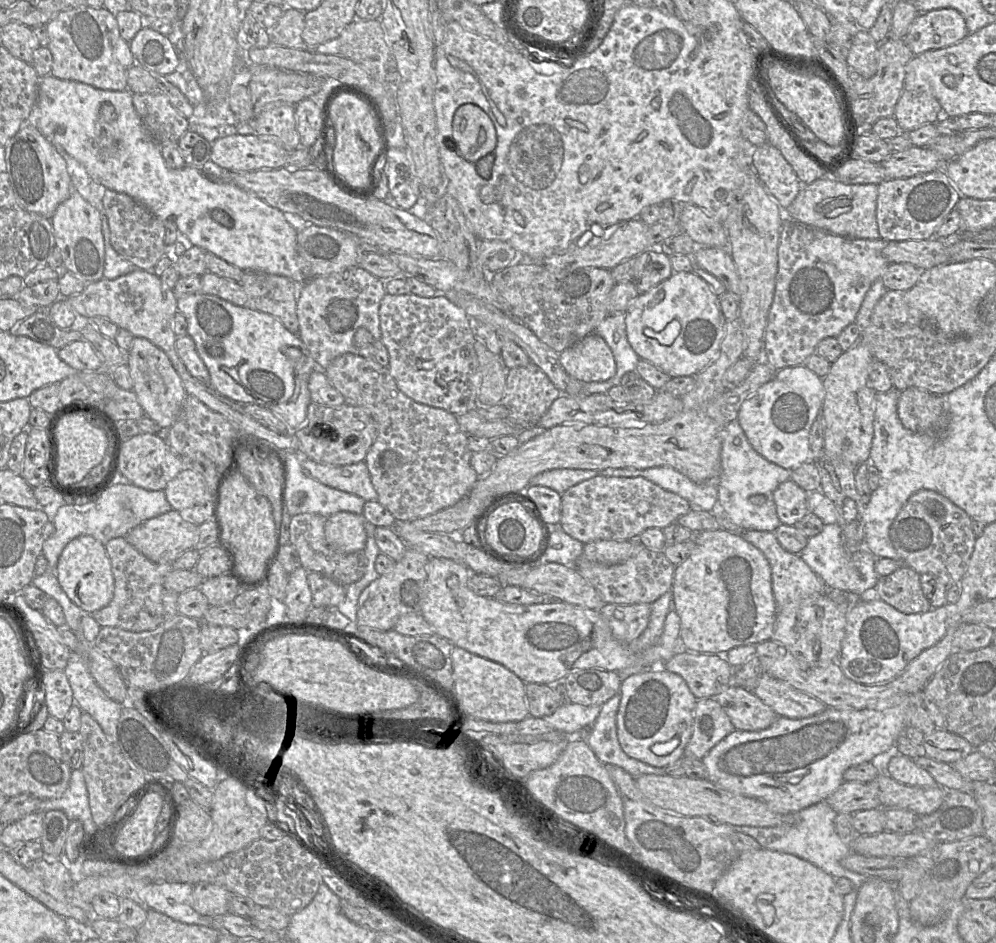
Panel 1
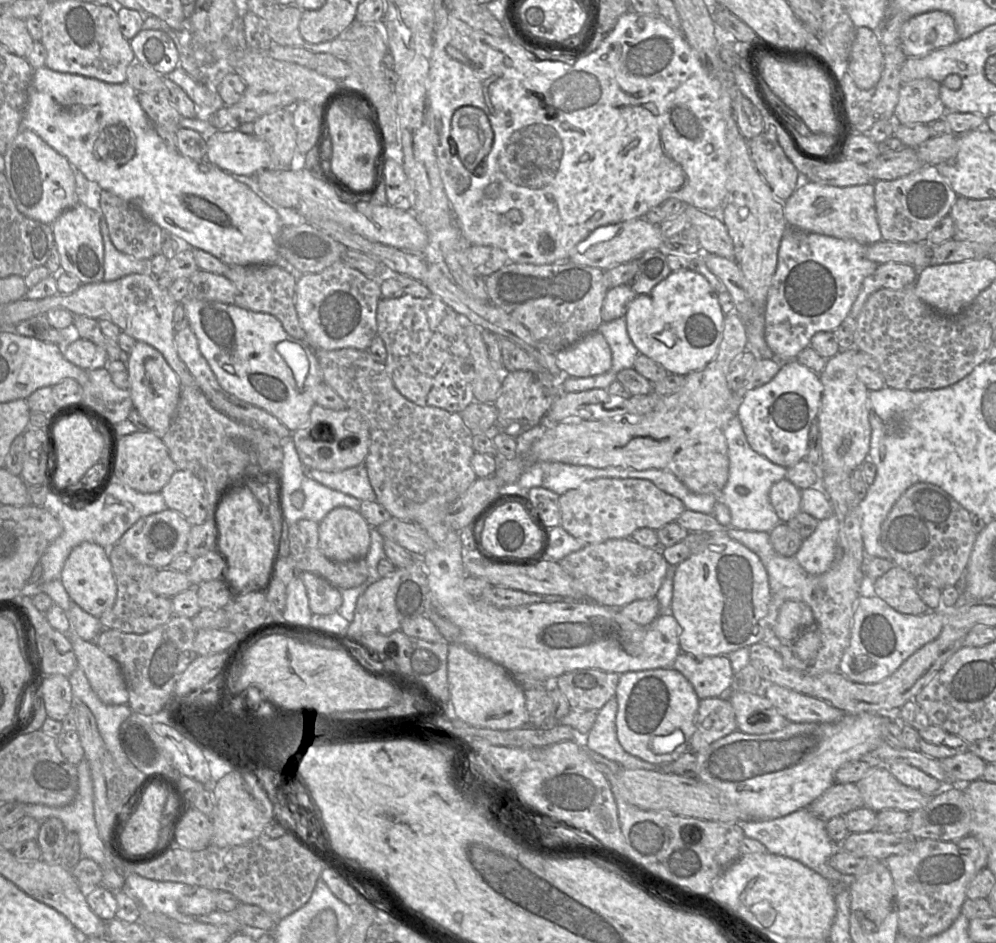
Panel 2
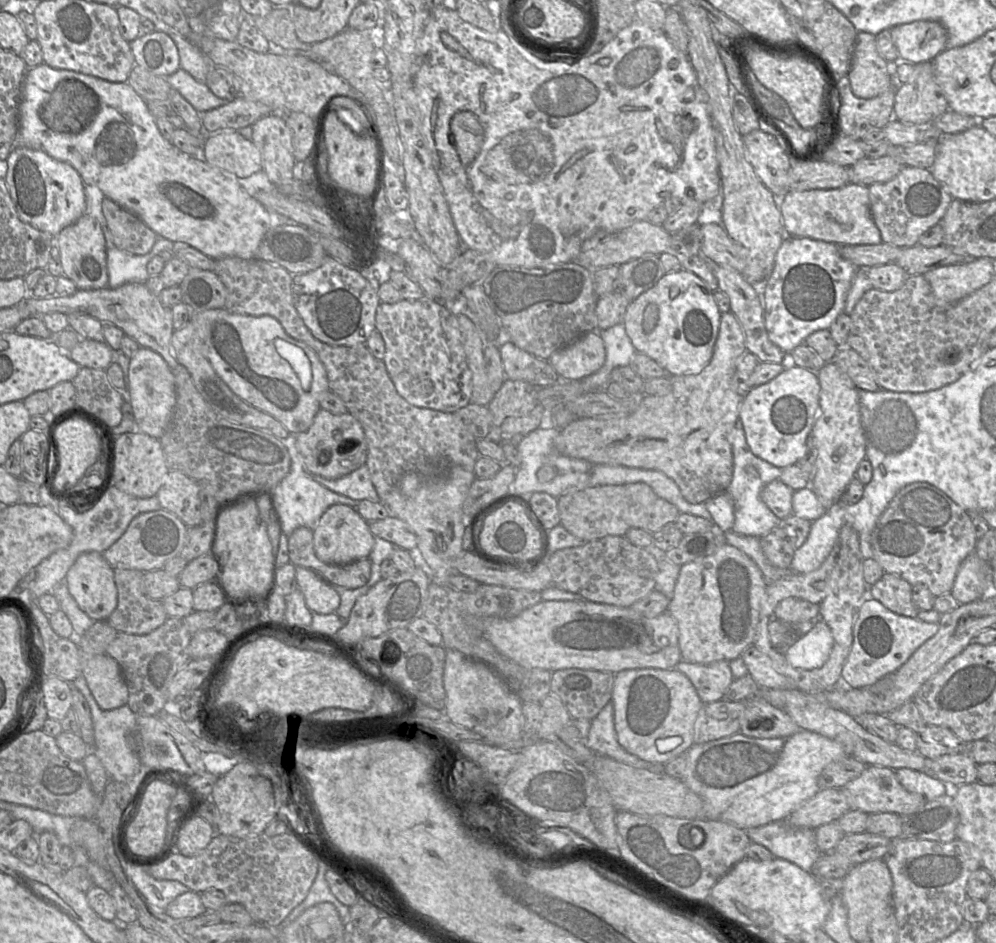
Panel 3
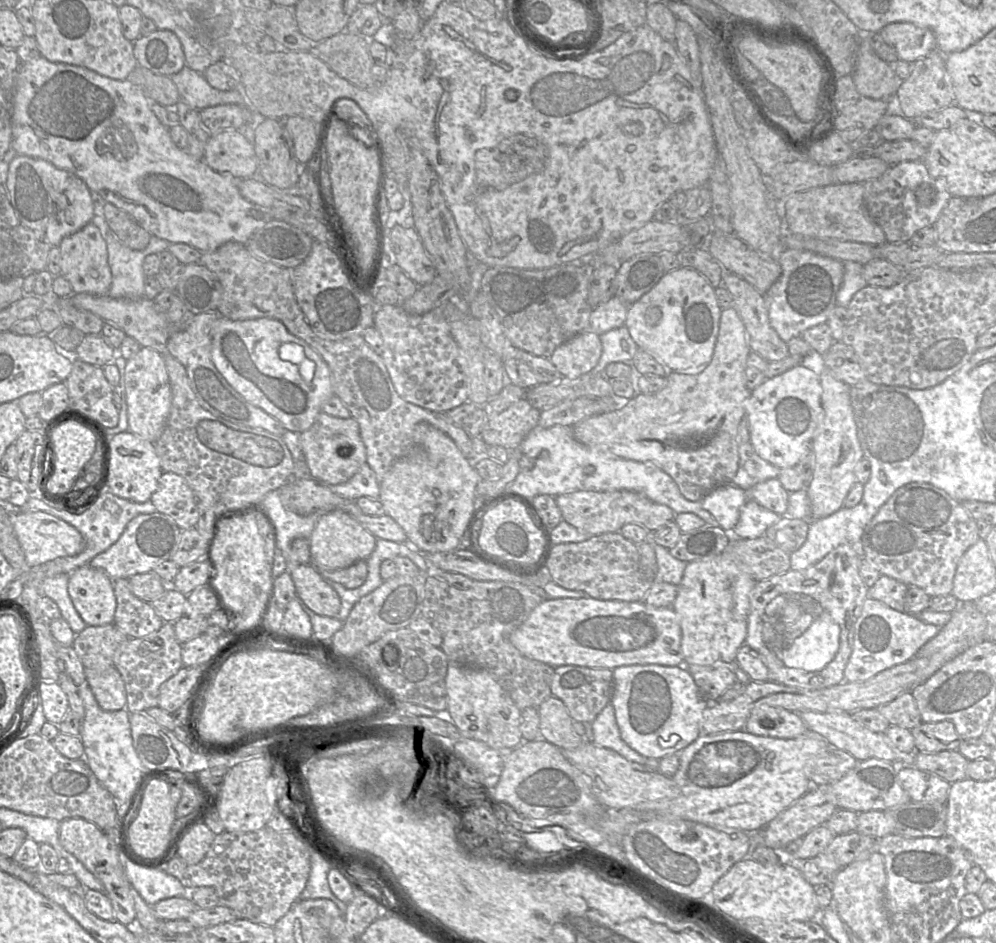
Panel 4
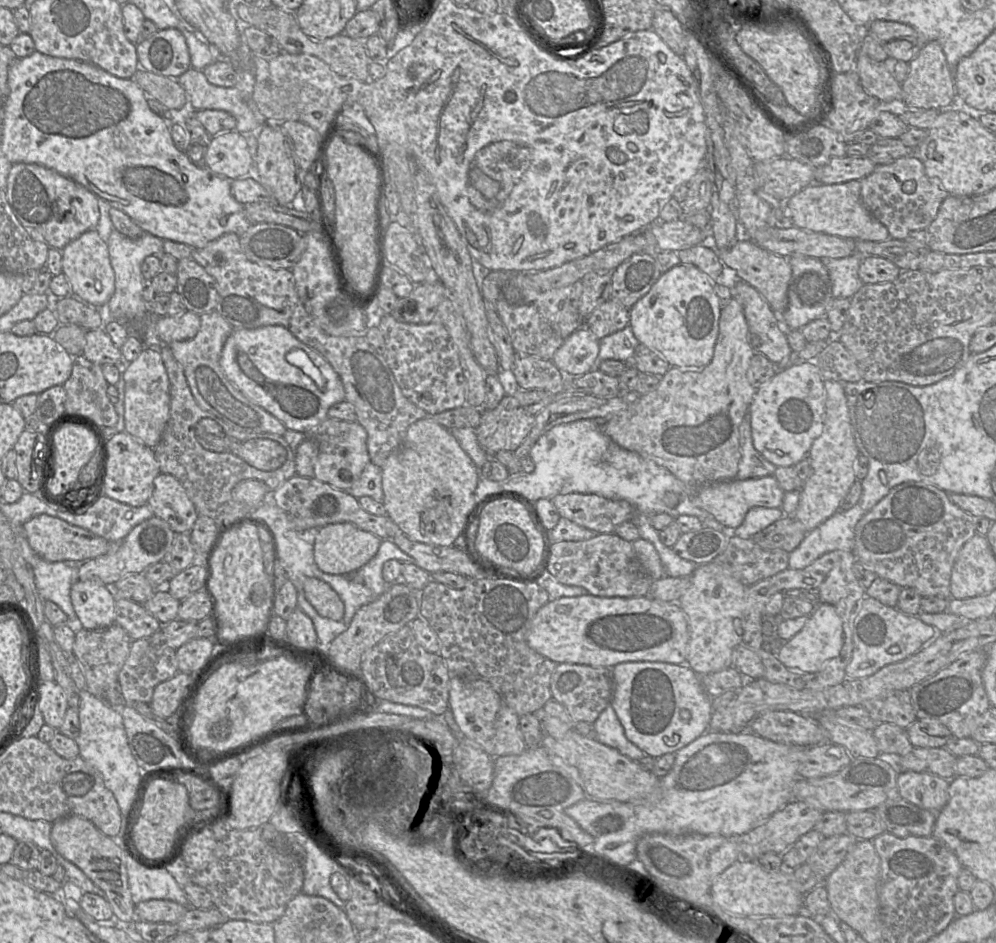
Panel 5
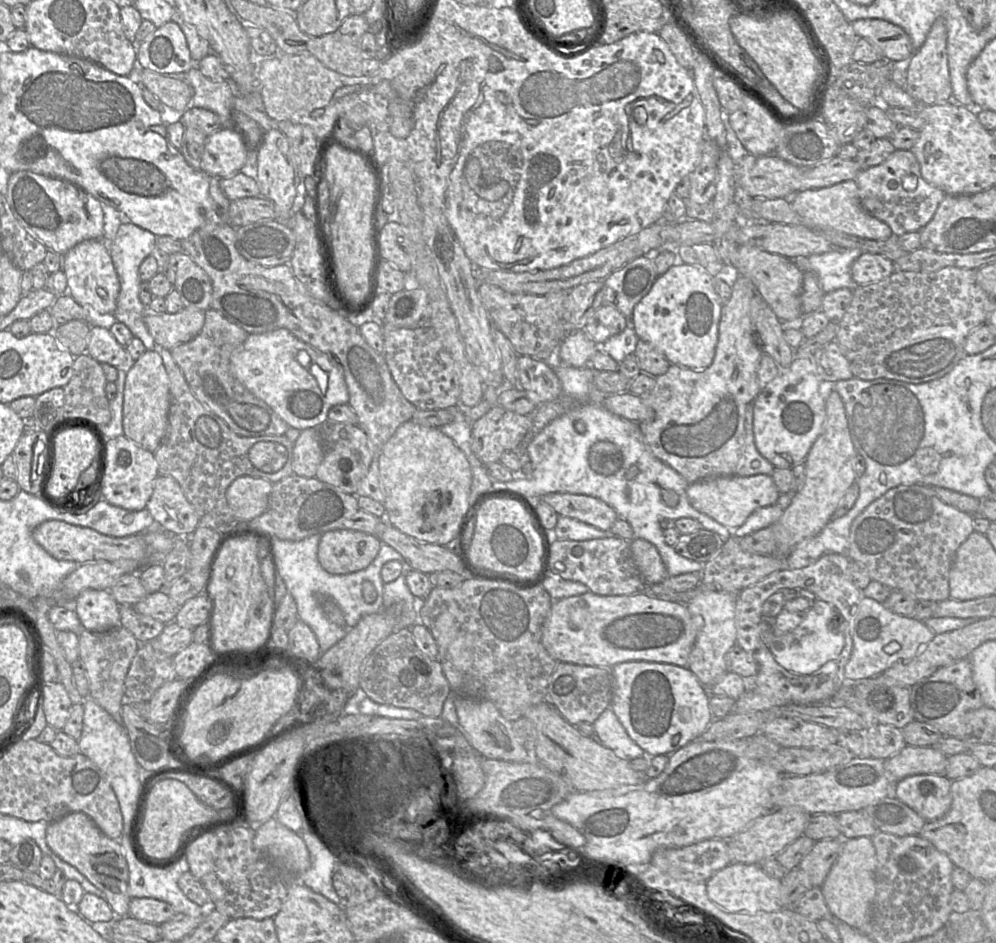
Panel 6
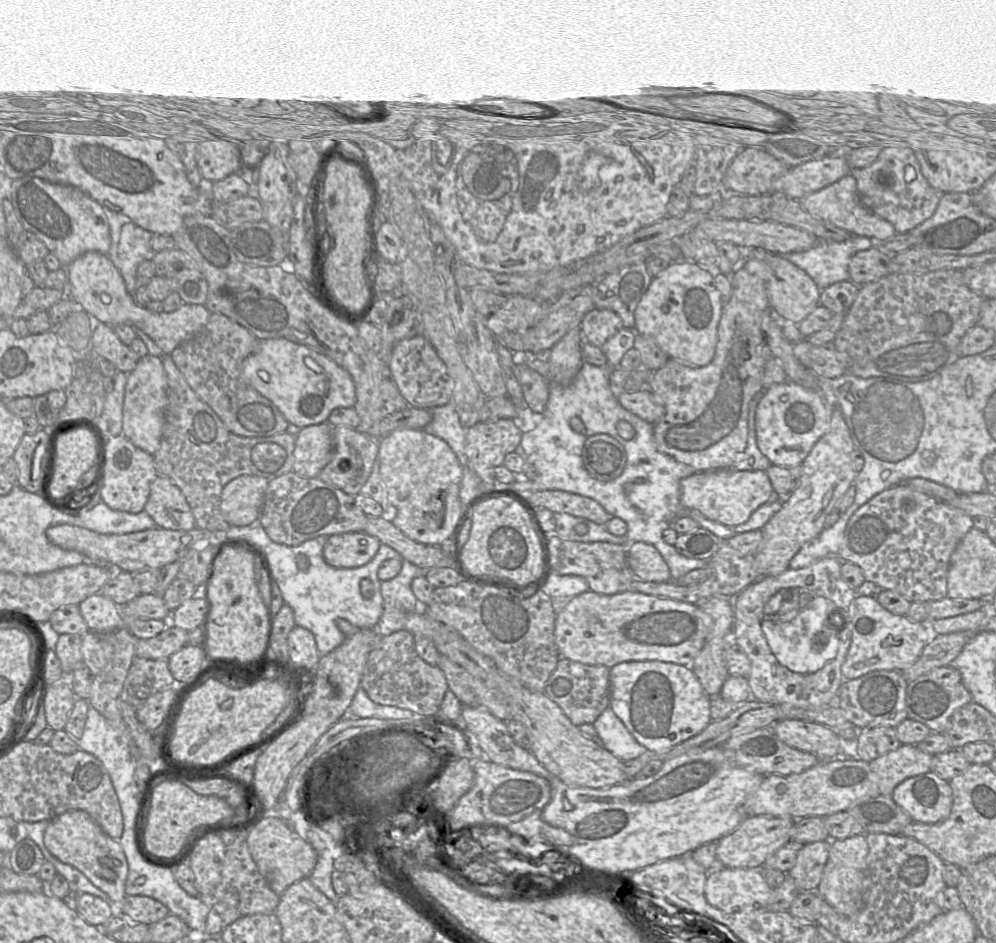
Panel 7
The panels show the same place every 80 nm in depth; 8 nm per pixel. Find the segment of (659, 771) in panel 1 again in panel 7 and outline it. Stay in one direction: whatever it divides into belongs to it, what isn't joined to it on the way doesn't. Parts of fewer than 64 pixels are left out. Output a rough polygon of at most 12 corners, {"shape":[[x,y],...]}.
{"shape":[[610,705],[593,726],[603,747],[621,761],[647,751]]}

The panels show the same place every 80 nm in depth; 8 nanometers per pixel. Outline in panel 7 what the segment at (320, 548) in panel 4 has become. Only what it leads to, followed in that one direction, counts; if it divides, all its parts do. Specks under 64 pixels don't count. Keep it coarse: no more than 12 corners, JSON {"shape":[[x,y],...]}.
{"shape":[[363,531],[333,534],[323,547],[335,568],[368,563],[381,542]]}

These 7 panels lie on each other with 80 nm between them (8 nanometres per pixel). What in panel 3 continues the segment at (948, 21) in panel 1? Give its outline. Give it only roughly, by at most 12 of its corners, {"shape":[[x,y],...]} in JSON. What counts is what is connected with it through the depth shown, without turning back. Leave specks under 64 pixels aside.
{"shape":[[919,20],[891,28],[900,61],[931,62],[947,31]]}

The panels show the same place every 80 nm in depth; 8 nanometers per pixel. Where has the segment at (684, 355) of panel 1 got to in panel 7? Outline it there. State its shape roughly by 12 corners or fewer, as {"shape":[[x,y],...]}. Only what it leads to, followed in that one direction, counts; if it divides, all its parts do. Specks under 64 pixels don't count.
{"shape":[[670,263],[634,311],[636,334],[690,367],[715,355],[711,271]]}

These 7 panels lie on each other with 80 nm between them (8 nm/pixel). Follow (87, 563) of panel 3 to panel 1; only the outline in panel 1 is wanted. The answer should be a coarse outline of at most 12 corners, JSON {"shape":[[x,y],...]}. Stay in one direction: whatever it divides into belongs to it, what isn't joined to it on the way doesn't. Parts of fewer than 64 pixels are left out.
{"shape":[[81,535],[54,571],[63,591],[93,614],[114,594],[104,544]]}

